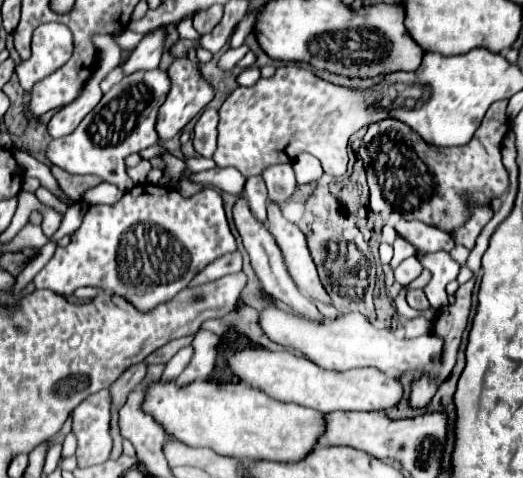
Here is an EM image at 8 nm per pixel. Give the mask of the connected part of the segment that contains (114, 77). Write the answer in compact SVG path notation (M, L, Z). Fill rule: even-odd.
M116 66L102 82L100 82L100 88L102 88L102 92L108 92L114 84L118 84L120 80L124 78L124 72L122 72L122 66Z

